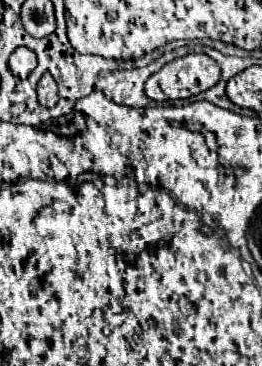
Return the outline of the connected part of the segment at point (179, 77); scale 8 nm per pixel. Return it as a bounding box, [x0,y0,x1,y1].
[145,54,221,100]

